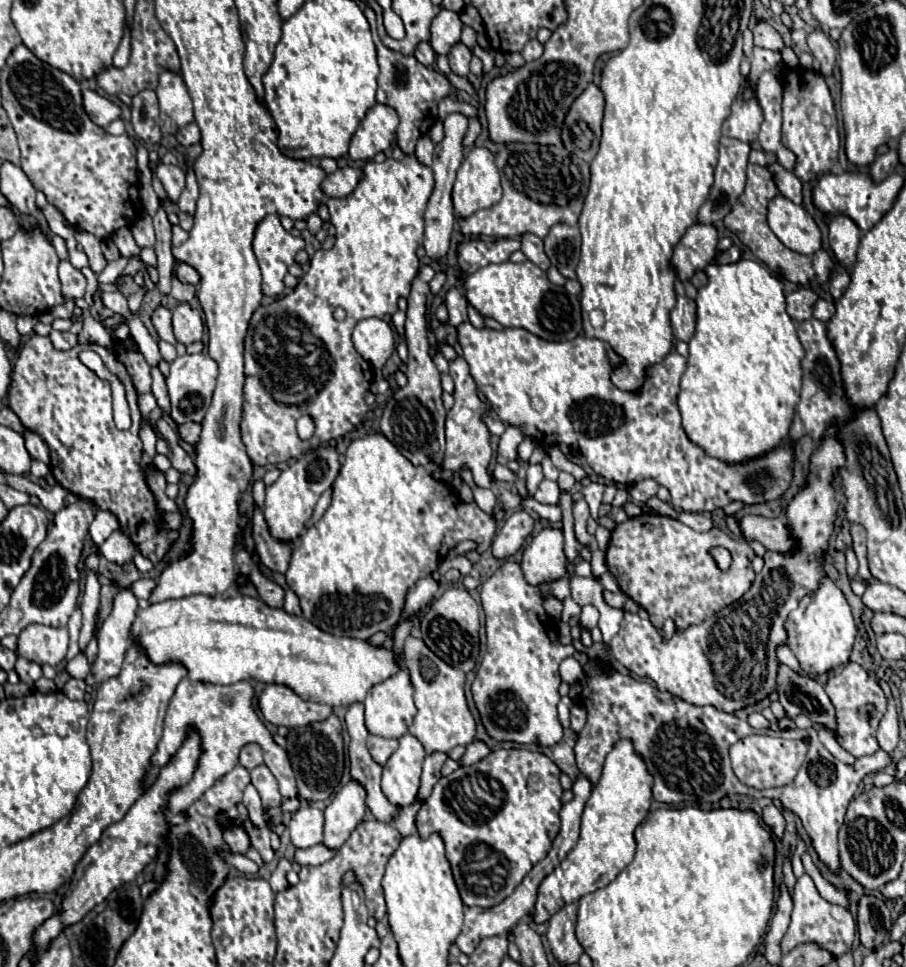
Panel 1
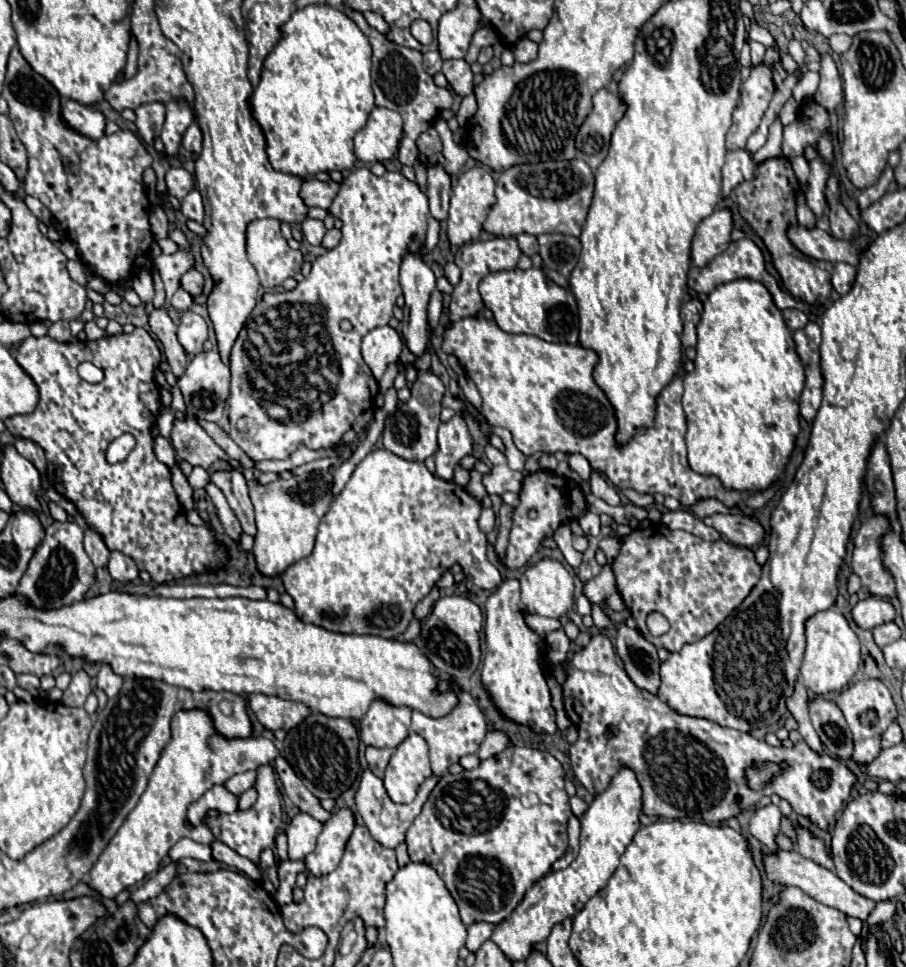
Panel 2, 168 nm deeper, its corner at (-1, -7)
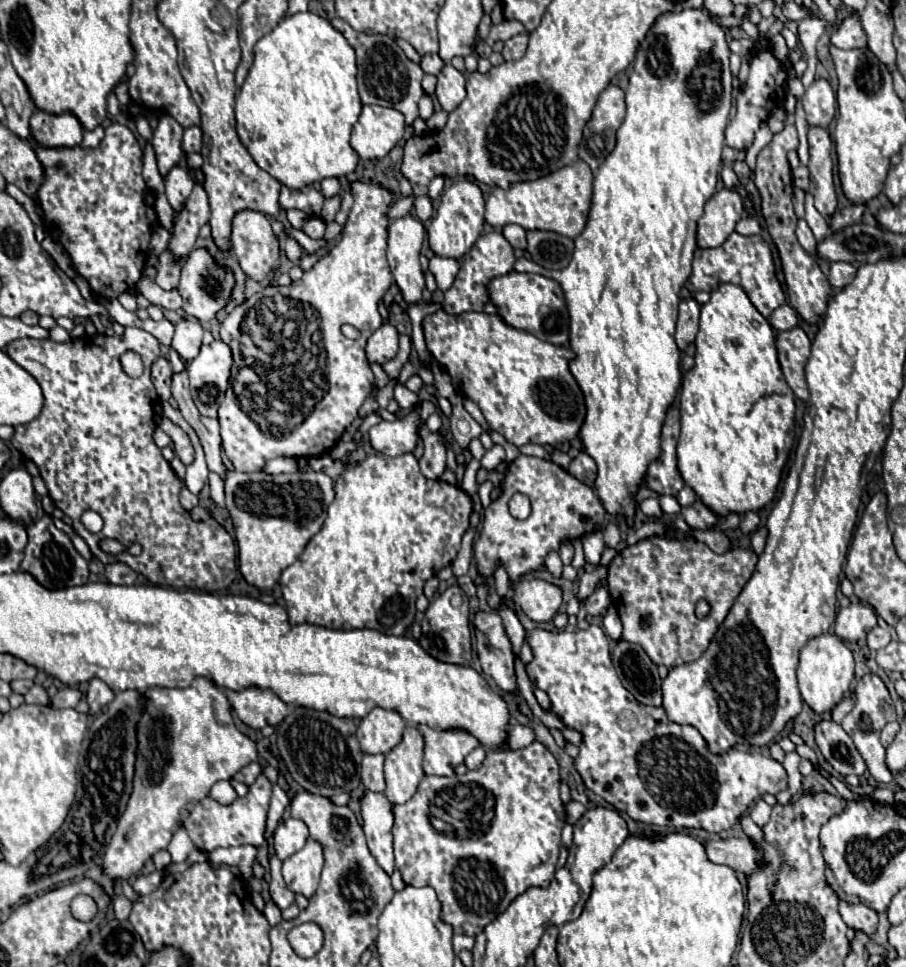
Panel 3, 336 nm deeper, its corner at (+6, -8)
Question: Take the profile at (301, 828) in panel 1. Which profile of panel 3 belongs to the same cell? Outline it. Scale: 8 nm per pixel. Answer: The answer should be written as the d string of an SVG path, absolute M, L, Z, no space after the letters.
M287 817L279 823L279 827L275 829L275 853L281 861L285 861L287 857L291 857L293 853L297 853L299 849L303 849L307 837L309 837L309 829L303 821Z

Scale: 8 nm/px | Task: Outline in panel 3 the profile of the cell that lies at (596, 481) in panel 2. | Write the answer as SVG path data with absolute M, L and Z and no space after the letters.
M579 453L579 455L571 461L569 473L571 473L575 479L579 479L581 483L585 483L585 485L595 485L597 465L595 465L595 461L593 461L587 453Z

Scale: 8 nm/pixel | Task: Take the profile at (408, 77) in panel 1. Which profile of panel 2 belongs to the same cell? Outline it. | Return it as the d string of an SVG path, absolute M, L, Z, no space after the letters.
M350 8L344 10L354 24L366 34L366 38L372 44L372 90L376 96L376 106L384 106L390 110L396 110L402 120L404 120L404 136L400 140L400 150L398 150L398 160L404 166L414 166L418 158L418 148L416 148L416 138L426 132L436 116L452 106L452 94L448 88L438 88L432 80L432 76L424 70L422 66L422 52L404 48L400 44L390 42L386 36L382 36L376 28L372 28L360 12L354 12Z

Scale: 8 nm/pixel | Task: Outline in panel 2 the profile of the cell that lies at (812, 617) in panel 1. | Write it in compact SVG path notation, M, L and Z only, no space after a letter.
M830 608L814 614L806 622L806 654L800 668L800 682L818 696L842 690L856 674L860 666L860 644L846 618Z

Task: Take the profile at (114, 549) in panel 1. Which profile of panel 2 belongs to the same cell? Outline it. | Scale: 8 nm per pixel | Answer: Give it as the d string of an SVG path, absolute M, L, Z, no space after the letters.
M112 552L110 554L108 570L110 570L110 576L116 582L122 582L122 584L128 584L128 582L138 578L138 568L136 568L134 560L130 556L122 554L122 552Z

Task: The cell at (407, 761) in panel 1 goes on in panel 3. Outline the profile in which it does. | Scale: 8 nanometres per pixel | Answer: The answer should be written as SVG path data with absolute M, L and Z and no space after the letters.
M407 725L403 733L403 741L385 755L385 797L395 803L407 803L415 791L419 781L423 779L423 737L413 727Z

